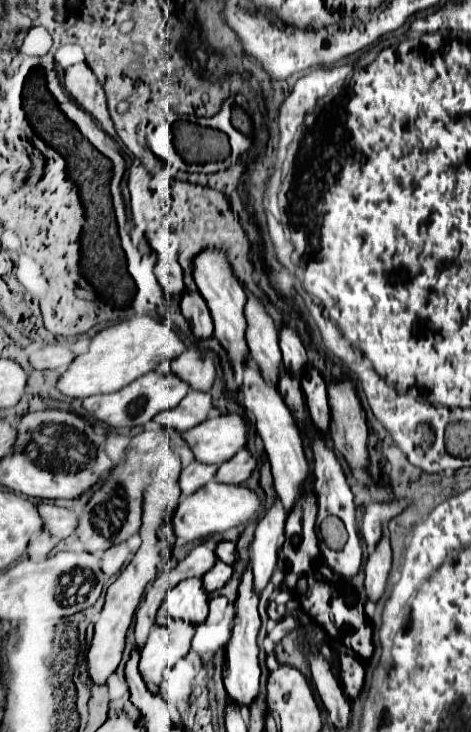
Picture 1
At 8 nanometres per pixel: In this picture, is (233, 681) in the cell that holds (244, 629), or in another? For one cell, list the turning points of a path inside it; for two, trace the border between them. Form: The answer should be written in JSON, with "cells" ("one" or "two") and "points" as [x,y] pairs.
{"cells":"one","points":[[236,654]]}

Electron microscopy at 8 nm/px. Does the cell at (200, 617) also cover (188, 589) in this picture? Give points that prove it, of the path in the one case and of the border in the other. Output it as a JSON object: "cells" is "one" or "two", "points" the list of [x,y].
{"cells":"one","points":[[192,612]]}

